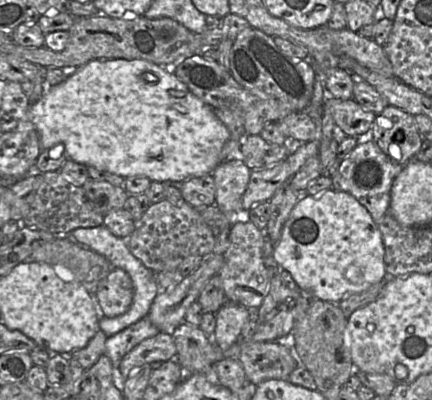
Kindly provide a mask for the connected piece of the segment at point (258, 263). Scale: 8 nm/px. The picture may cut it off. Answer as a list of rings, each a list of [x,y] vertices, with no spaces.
[[[251,221],[231,225],[229,246],[223,254],[225,263],[220,277],[228,301],[249,307],[259,307],[268,292],[269,274],[263,261],[264,232]]]

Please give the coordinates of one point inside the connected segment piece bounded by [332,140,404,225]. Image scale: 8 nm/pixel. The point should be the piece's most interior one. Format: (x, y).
(367, 173)

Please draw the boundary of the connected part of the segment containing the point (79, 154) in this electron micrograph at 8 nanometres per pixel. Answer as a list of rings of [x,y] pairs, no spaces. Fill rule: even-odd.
[[[94,59],[79,67],[74,73],[68,75],[60,84],[47,89],[43,97],[30,106],[30,120],[33,122],[41,150],[47,150],[57,144],[63,144],[67,158],[85,166],[93,166],[101,170],[107,170],[124,178],[129,176],[145,176],[151,181],[172,181],[183,183],[193,177],[202,177],[212,174],[215,168],[222,163],[221,152],[230,139],[230,132],[224,123],[215,114],[215,109],[207,105],[182,83],[170,68],[165,68],[151,61],[141,59]],[[151,72],[156,77],[155,81],[144,81],[142,74]]]

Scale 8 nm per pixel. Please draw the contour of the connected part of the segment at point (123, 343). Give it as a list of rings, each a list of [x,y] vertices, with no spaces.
[[[146,316],[106,340],[105,352],[115,371],[123,357],[143,340],[156,335],[159,329]]]

